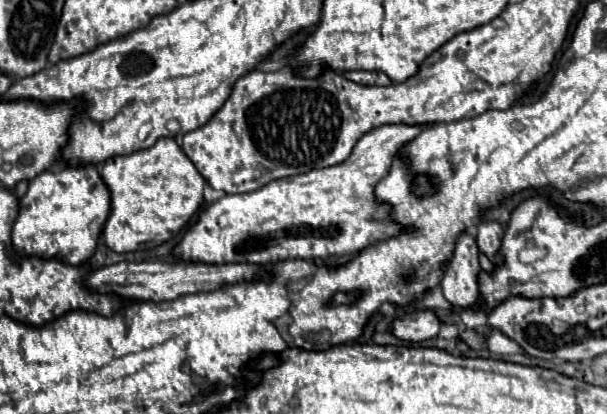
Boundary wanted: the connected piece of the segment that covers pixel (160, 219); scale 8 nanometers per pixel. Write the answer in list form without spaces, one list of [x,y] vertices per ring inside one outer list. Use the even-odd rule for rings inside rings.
[[[163,137],[153,147],[135,151],[133,155],[109,159],[101,167],[101,179],[105,181],[105,185],[111,193],[111,213],[101,229],[101,241],[117,253],[135,251],[137,245],[141,245],[141,243],[151,243],[151,245],[165,243],[175,233],[179,233],[181,227],[187,225],[187,221],[197,213],[199,205],[203,203],[205,181],[197,173],[193,163],[183,155],[181,147],[175,143],[173,137]]]

